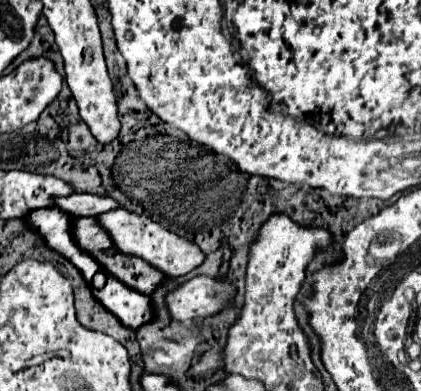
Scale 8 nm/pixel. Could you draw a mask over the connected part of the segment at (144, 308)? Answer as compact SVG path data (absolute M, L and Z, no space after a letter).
M107 276L105 288L95 290L93 294L101 302L101 306L109 310L113 316L117 316L119 322L123 322L123 326L127 328L135 330L147 320L151 320L149 298L145 294L127 288L125 284L119 284L113 276Z

